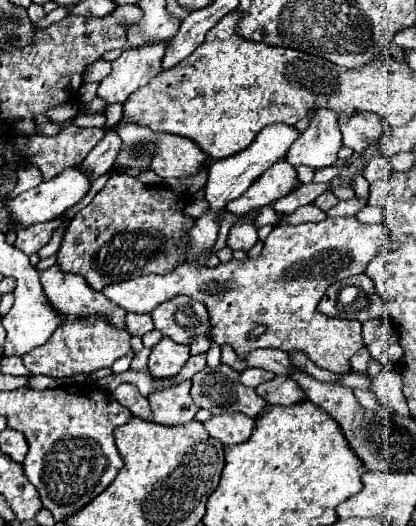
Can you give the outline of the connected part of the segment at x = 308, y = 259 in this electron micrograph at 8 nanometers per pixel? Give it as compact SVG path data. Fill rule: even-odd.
M326 218L316 224L298 224L298 226L274 226L270 236L264 240L264 248L258 258L230 260L220 262L216 268L206 268L198 262L180 264L170 274L162 276L138 276L128 282L110 284L102 292L116 302L126 312L150 314L162 302L176 296L190 296L196 302L202 302L210 314L212 322L212 340L218 346L230 344L240 358L246 358L256 348L278 348L284 352L298 350L304 352L318 368L330 372L348 372L350 358L356 354L362 344L362 324L358 320L340 320L330 318L322 312L316 312L320 298L324 296L324 280L344 280L348 276L360 274L366 270L368 262L378 254L386 252L390 246L390 234L384 224L362 224L352 218ZM256 326L266 326L266 332L258 340L248 340L248 332Z

